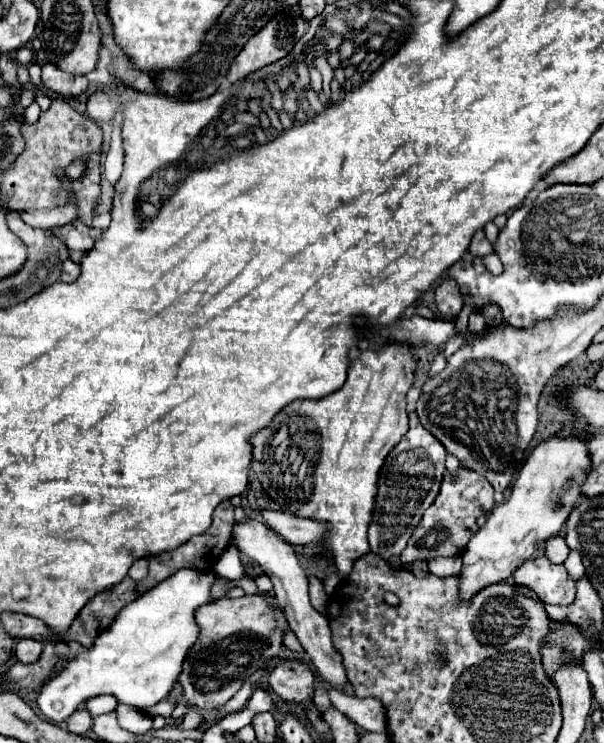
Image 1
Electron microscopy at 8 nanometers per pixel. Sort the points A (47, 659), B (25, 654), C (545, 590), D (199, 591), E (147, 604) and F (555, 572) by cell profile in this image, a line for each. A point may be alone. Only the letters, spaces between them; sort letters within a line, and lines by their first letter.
A
B
C F
D E

